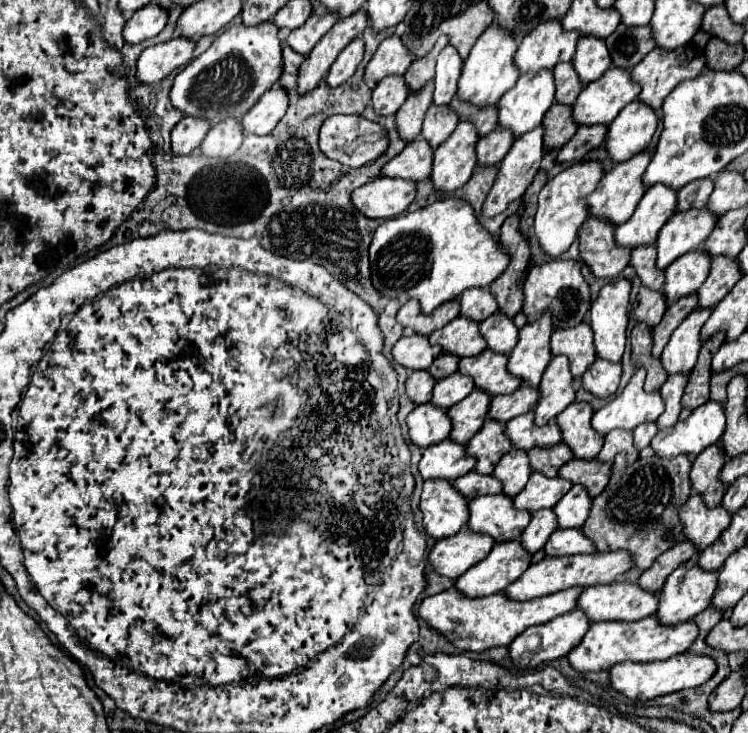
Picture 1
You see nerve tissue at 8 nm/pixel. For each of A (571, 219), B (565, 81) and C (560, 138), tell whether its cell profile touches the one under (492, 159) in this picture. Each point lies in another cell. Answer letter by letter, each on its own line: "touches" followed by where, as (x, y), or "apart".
A: apart
B: apart
C: apart

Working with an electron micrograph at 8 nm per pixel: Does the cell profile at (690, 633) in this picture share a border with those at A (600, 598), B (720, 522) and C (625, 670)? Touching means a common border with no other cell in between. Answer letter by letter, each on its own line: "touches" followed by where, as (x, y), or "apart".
A: touches (621, 621)
B: apart
C: touches (647, 661)

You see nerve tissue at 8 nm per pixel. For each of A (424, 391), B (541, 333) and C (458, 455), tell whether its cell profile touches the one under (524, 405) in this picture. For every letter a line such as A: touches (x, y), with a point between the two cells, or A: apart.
A: apart
B: touches (529, 386)
C: apart

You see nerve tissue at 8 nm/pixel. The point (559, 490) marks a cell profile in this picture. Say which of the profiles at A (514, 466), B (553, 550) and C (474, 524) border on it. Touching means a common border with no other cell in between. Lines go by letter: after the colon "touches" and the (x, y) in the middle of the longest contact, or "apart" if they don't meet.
A: touches (523, 486)
B: apart
C: touches (519, 509)

